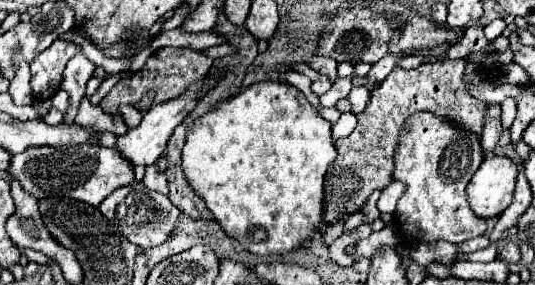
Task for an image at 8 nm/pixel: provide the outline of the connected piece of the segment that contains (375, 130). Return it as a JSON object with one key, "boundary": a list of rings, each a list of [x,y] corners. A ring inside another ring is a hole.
{"boundary":[[[445,59],[441,63],[425,63],[417,69],[393,69],[373,91],[367,109],[357,115],[359,123],[355,131],[335,141],[337,159],[331,165],[333,169],[325,175],[325,225],[345,221],[349,215],[357,213],[367,197],[375,189],[385,189],[391,181],[393,171],[393,151],[397,147],[399,131],[403,121],[419,111],[433,111],[435,115],[449,117],[457,125],[467,127],[469,131],[481,135],[483,117],[487,103],[479,103],[467,93],[463,83],[463,59]]]}

